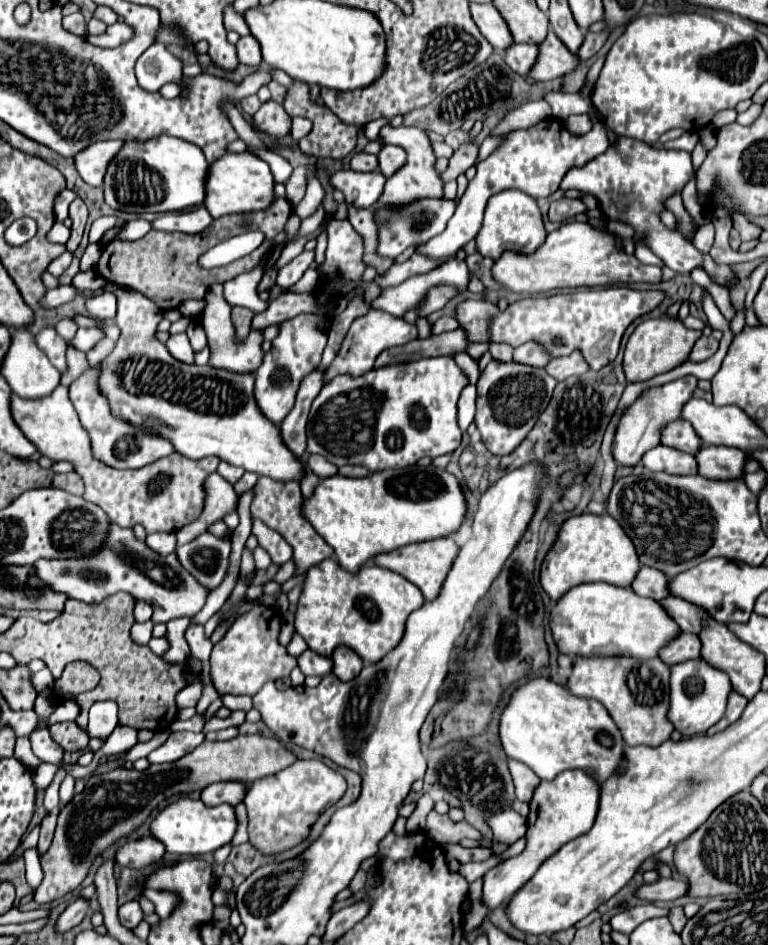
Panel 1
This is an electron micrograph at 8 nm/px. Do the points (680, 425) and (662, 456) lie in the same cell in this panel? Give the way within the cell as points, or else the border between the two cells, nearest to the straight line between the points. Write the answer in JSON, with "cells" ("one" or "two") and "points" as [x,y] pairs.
{"cells":"two","points":[[660,444],[664,444],[665,446],[675,448],[675,450],[680,450],[685,454],[692,454],[693,456],[695,456]]}

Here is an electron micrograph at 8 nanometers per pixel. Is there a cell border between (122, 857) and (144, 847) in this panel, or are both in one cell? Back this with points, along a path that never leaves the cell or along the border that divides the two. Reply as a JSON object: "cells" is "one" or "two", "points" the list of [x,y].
{"cells":"one","points":[[124,856],[134,856]]}

